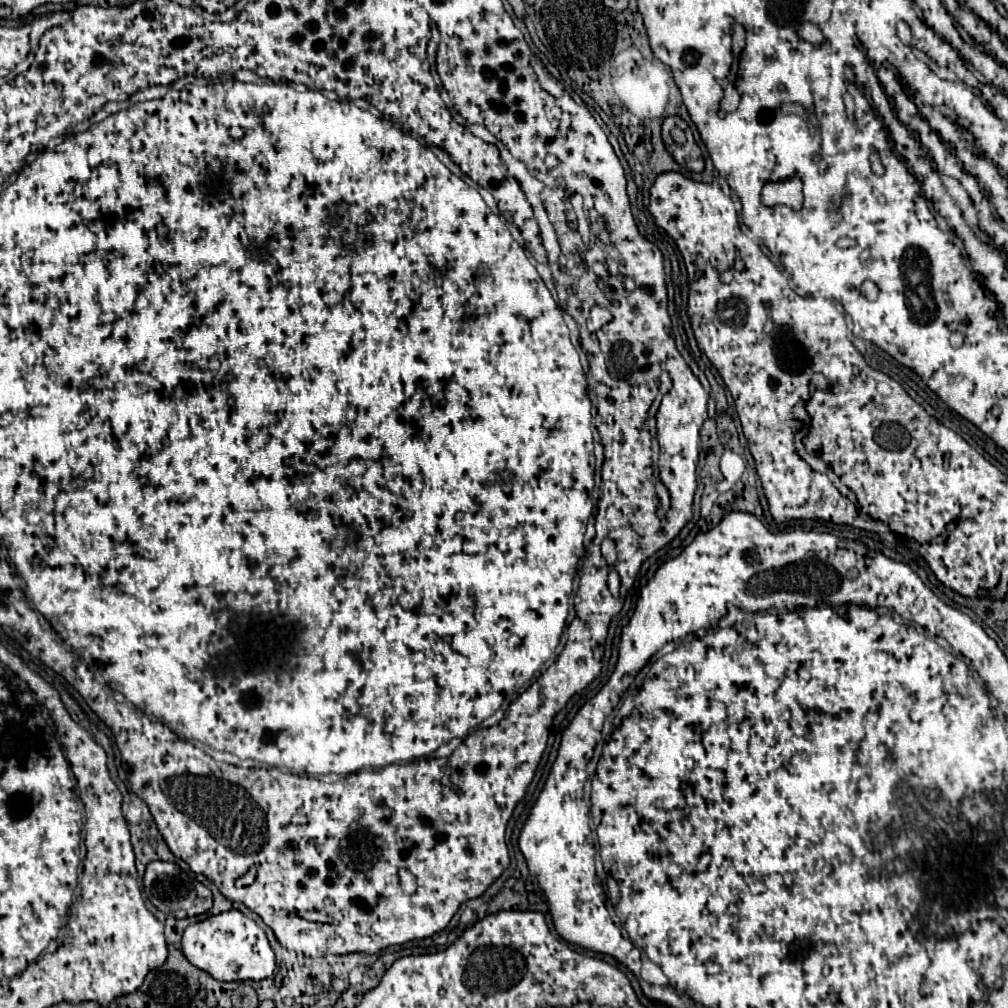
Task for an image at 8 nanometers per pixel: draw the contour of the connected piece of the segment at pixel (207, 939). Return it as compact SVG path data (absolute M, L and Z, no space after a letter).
M228 910L190 924L182 936L182 952L194 966L222 982L262 980L272 976L276 968L274 950L270 948L264 930L240 910Z

